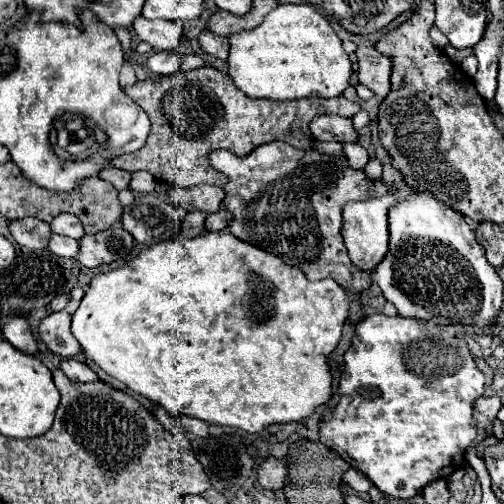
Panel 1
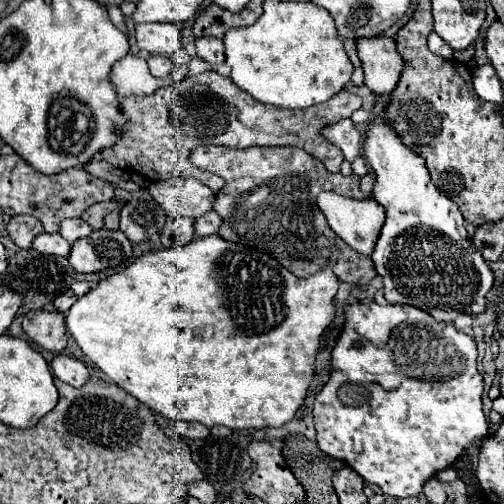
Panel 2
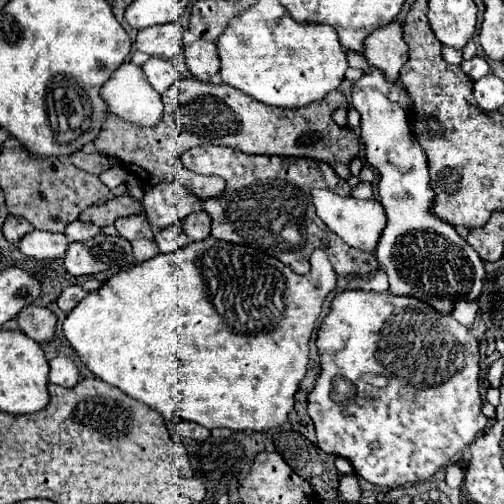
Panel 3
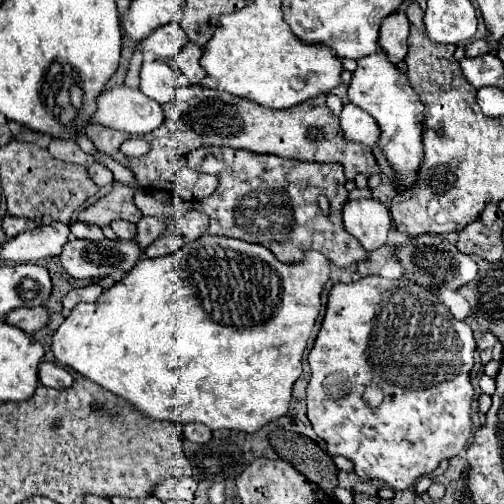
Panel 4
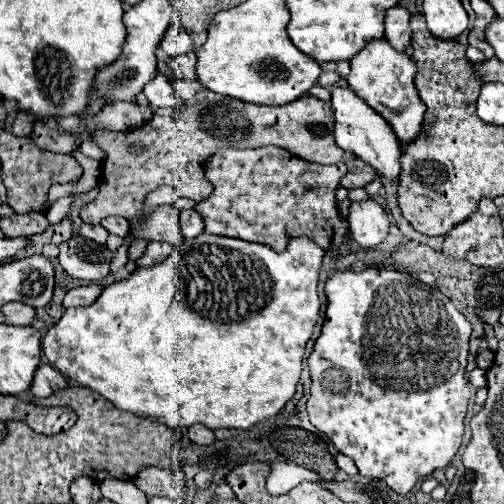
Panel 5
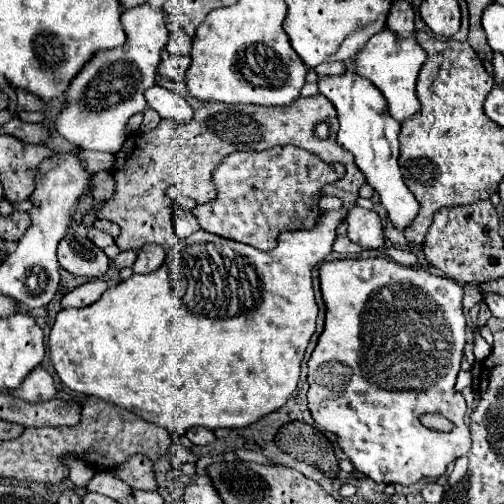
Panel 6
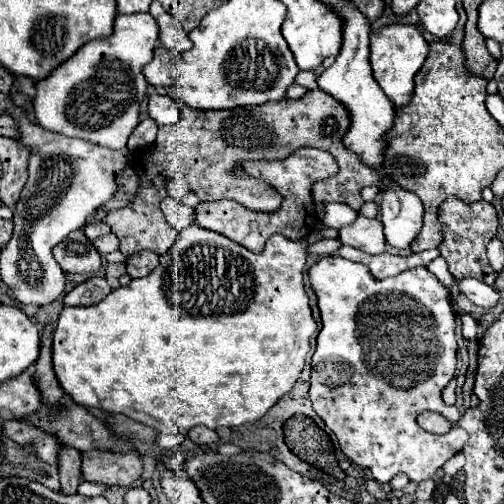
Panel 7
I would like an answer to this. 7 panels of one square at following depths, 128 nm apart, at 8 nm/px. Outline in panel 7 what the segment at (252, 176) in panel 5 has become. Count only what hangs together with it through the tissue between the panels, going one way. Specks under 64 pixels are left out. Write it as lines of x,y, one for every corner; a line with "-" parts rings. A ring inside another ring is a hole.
300,148
300,152
294,152
292,158
284,160
284,162
268,162
268,164
260,164
260,162
244,162
241,167
235,171
244,171
257,179
268,182
272,188
276,188
282,194
282,206
274,212
258,212
258,210
250,210
244,208
238,202
230,202
230,200
220,200
220,202
200,202
196,206
196,224
202,228
208,228
212,232
224,234
230,240
242,244
244,248
248,248
250,252
262,252
264,250
264,242
272,236
272,234
282,234
290,240
302,240
310,234
310,228
314,230
318,224
318,214
316,214
316,206
310,194
310,188
316,180
334,176
338,172
338,164
336,160
318,148

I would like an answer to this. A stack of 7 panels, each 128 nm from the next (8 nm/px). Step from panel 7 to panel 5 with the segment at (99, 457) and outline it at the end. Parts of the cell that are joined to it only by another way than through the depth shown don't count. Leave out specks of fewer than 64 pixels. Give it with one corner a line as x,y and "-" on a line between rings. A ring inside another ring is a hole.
146,466
140,470
136,480
132,482
148,496
168,496
168,498
184,498
184,476
182,472
174,474
170,470

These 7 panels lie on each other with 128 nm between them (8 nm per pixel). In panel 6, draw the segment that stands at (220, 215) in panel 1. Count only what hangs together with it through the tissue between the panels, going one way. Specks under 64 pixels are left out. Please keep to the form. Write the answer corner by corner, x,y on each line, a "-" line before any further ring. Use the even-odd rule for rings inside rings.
172,202
172,220
174,220
174,226
176,226
176,234
180,238
186,238
200,228
196,216
190,210
184,210
178,202

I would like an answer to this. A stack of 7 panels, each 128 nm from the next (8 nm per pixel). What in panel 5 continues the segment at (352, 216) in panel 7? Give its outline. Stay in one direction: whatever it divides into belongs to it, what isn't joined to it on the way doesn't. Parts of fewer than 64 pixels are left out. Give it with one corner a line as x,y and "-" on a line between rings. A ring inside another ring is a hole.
200,234
192,240
188,240
184,246
176,248
168,260
154,264
152,268
136,268
126,280
114,282
102,290
98,300
86,308
68,308
58,324
54,324
48,334
44,336
42,350
48,358
48,362
62,372
66,378
76,380
78,384
92,388
94,392
102,394
106,400
110,400
116,408
140,414
144,418
152,418
160,424
166,424
170,428
188,428
192,424
204,424
210,430
216,428
240,428
248,430
256,422
262,422
270,416
276,416
284,404
296,394
296,384
302,372
302,358
308,338
312,336
314,324
318,320
318,272
322,266
326,250
320,248
314,240
300,236
292,238
288,242
288,248
282,254
272,252
264,244
254,244
238,238
226,238
226,236
214,236
214,234

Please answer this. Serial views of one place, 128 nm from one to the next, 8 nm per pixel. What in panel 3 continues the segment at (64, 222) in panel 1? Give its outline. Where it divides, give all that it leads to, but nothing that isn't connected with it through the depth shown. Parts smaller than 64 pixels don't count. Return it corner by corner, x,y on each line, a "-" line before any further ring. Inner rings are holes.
76,220
76,222
68,224
68,228
64,230
64,234
66,234
68,242
86,242
86,240
98,236
100,234
100,228
94,226
94,224
90,224
90,222

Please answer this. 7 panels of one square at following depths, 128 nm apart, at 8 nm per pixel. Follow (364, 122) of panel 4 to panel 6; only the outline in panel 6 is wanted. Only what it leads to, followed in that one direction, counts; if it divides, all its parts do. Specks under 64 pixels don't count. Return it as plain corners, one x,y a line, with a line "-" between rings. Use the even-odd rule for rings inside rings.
352,58
346,64
346,72
340,76
324,76
318,80
318,90
326,96
338,112
340,130
338,130
338,144
354,154
356,166
364,172
366,182
380,194
380,204
384,206
392,226
398,232
404,232
408,224
414,222
420,204
416,202
410,188
404,184
400,166
398,166
398,132
400,122
394,120
388,112
388,102
384,100
382,92
372,86
364,76
356,72
356,60

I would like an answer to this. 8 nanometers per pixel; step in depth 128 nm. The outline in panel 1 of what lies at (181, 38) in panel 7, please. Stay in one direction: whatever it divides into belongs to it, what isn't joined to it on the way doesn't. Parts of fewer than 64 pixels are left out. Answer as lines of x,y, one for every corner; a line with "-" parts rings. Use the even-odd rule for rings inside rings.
138,16
132,24
134,32
140,40
148,42
154,50
176,50
180,42
182,26
174,20
146,20

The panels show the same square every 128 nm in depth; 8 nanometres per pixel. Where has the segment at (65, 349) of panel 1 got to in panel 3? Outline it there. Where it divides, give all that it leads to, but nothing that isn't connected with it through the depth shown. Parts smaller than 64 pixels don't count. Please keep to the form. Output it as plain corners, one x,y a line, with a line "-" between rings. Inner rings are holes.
26,306
20,310
18,314
18,326
20,330
36,340
36,342
44,342
44,340
52,340
54,338
54,328
56,328
56,314
48,308
38,308
38,306

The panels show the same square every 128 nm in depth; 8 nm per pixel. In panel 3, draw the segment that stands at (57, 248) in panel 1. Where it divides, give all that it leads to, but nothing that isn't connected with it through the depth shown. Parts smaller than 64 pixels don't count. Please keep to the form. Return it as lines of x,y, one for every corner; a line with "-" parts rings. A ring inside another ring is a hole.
32,230
18,242
18,250
24,256
30,256
30,258
36,258
36,260
62,258
66,248
68,248
66,236
58,234
58,232

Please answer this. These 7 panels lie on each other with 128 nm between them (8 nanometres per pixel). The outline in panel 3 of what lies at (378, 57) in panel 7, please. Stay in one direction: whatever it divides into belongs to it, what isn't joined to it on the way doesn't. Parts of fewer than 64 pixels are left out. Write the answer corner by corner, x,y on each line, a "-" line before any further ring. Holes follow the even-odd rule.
374,66
364,72
360,80
352,84
352,106
360,112
360,136
366,146
366,160
372,168
380,172
380,184
378,194
380,202
386,208
388,224
382,232
380,244
378,244
378,260
386,268
386,274
390,278
390,292
398,296
416,296
436,308
438,312
452,312
452,304
456,300
476,300
482,292
482,280
484,280
484,264
480,256
456,234
454,226
436,220
428,210
432,208
434,192
430,188
430,176
428,176
428,164
426,164
426,152
422,146
414,140
412,128
410,128
410,108
412,100
410,94
398,84
390,82
382,70
376,70

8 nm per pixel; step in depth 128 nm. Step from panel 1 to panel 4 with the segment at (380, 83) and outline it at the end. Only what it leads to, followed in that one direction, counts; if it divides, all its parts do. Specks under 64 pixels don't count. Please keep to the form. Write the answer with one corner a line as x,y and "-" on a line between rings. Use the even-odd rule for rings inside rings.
394,12
382,20
380,38
378,44
382,50
386,50
388,58
398,64
406,56
406,40
408,40
408,18
406,14

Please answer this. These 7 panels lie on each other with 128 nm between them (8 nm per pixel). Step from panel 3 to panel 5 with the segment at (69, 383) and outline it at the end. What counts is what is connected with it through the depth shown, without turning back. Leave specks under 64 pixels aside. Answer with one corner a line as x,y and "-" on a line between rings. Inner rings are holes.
42,364
36,370
28,392
32,394
32,398
48,398
52,392
60,388
66,388
66,378
58,370
54,370
50,364

